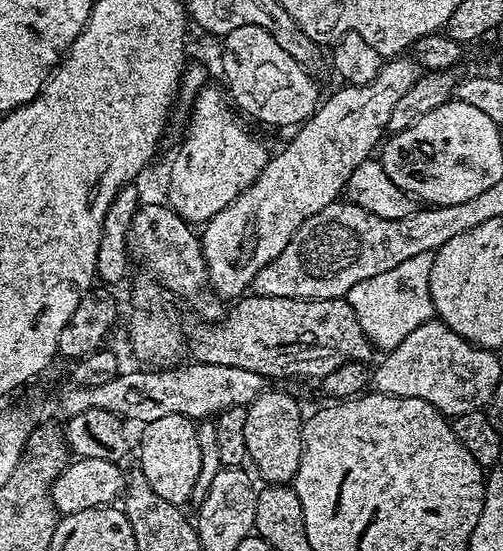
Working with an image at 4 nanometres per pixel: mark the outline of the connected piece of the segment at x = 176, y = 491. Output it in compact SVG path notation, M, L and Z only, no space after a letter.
M167 414L167 418L155 418L155 422L144 425L139 432L139 453L141 464L139 471L147 478L151 490L159 498L178 506L190 503L195 490L195 478L199 478L199 438L197 424L179 414Z

